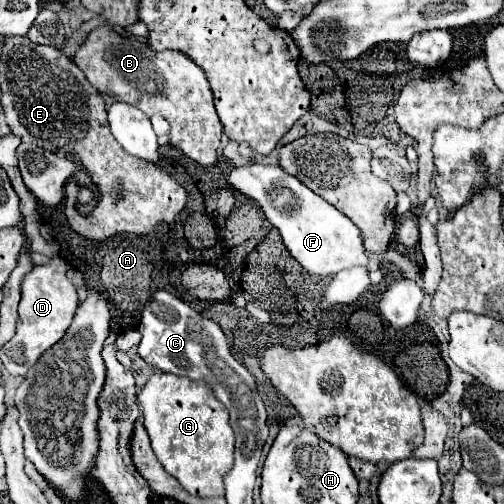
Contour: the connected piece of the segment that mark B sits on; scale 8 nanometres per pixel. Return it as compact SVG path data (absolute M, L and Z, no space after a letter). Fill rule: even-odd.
M110 26L96 28L76 54L76 66L88 82L108 96L140 108L146 116L160 114L170 124L170 144L202 166L216 162L216 148L224 134L214 110L214 98L204 72L178 50L154 52L146 42L120 36Z

